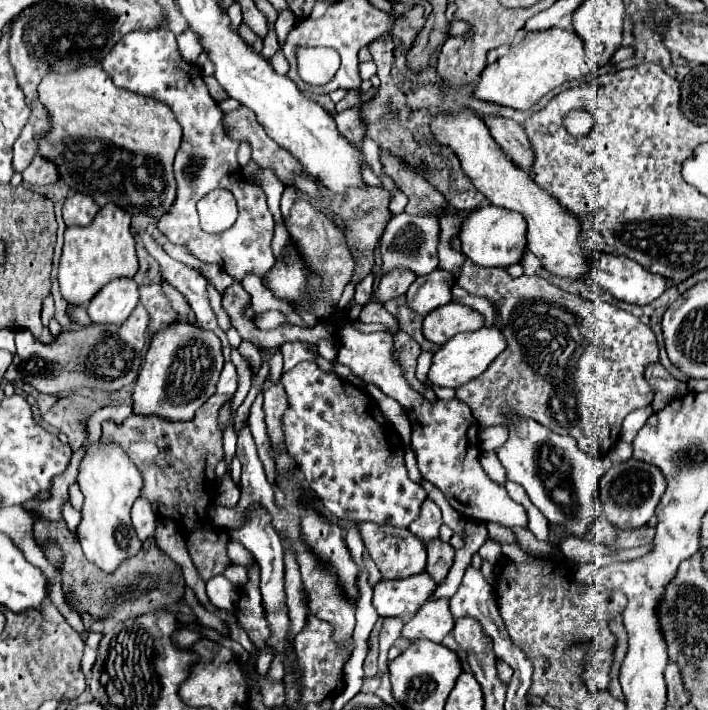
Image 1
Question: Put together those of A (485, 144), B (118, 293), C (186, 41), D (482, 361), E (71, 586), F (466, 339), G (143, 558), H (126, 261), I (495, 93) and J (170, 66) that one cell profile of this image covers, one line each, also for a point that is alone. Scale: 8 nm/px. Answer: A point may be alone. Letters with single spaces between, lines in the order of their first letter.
A
B
C
D F
E G
H
I
J

